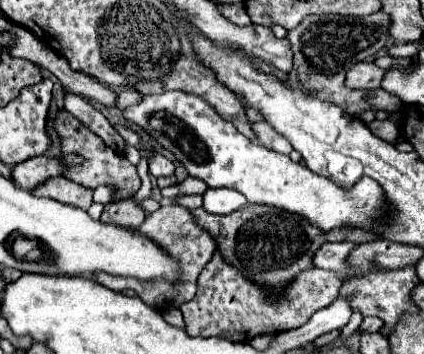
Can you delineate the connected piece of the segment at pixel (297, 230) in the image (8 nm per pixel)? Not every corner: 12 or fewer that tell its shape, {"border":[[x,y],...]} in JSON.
{"border":[[245,204],[193,210],[229,266],[281,302],[325,242],[375,242],[323,232],[299,214]]}

